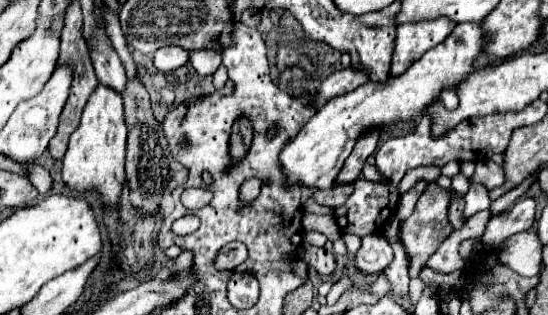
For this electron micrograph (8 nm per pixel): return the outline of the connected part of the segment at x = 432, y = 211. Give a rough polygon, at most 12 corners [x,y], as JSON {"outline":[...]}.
{"outline":[[435,182],[401,226],[417,278],[453,232],[449,190]]}

